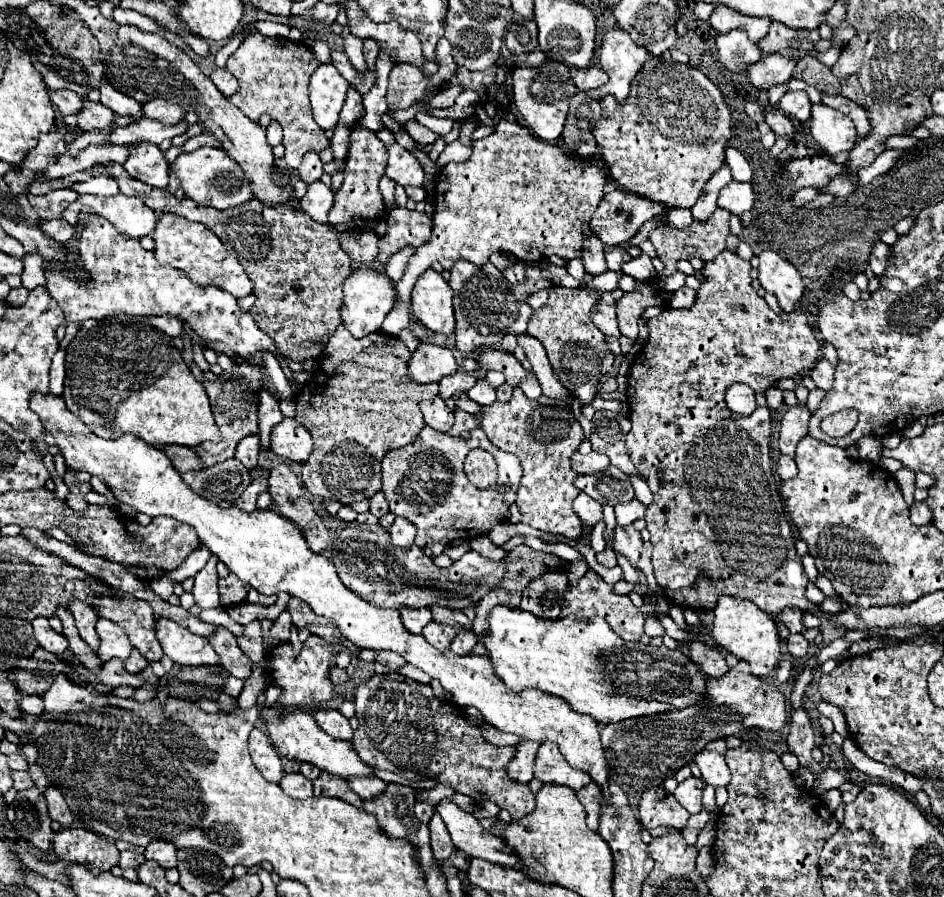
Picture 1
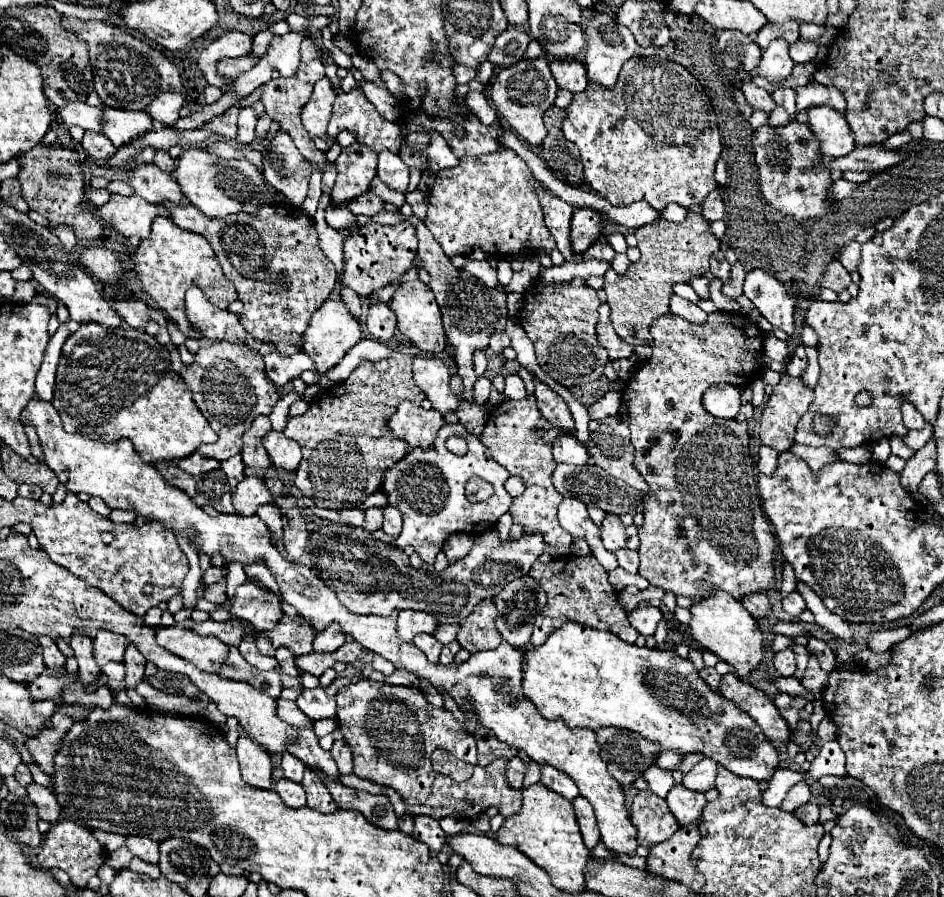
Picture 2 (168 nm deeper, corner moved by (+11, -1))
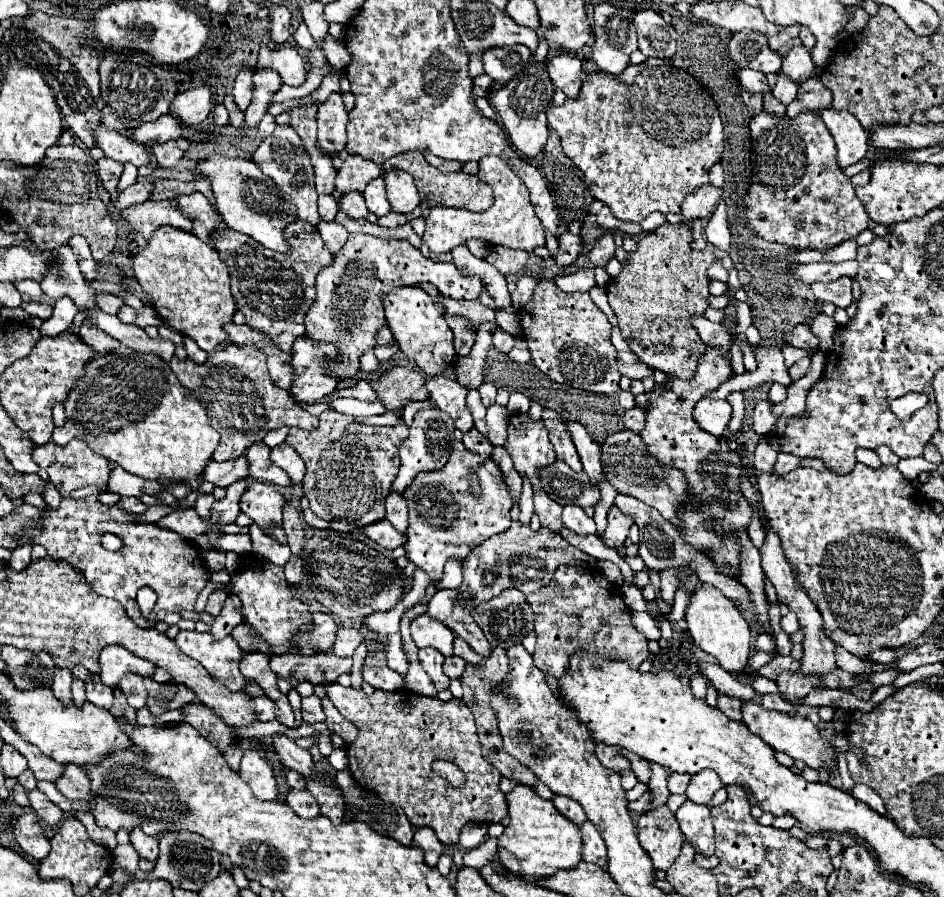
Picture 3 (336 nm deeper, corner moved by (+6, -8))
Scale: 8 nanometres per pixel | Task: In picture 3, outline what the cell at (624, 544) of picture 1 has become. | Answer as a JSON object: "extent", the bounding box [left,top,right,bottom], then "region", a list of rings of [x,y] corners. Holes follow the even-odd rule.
{"extent":[603,506,635,548],"region":[[[613,506],[609,510],[609,514],[607,514],[607,520],[609,520],[609,526],[607,526],[605,534],[603,534],[603,542],[607,546],[611,546],[611,548],[623,546],[623,542],[625,542],[625,538],[629,534],[629,528],[635,522],[633,516],[627,516],[617,506]]]}

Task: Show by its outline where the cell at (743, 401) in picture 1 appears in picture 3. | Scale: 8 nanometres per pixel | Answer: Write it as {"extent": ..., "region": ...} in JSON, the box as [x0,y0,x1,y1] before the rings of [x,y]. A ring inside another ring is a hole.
{"extent":[693,398,731,436],"region":[[[701,398],[693,410],[693,418],[701,430],[713,436],[723,436],[731,420],[731,406],[727,400]]]}

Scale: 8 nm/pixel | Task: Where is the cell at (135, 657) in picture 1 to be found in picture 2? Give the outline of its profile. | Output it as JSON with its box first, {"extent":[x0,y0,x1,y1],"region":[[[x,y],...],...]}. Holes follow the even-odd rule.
{"extent":[102,661,126,691],"region":[[[112,661],[112,663],[108,663],[108,665],[102,669],[102,673],[108,675],[108,685],[110,685],[112,691],[126,689],[126,685],[124,685],[124,663]]]}

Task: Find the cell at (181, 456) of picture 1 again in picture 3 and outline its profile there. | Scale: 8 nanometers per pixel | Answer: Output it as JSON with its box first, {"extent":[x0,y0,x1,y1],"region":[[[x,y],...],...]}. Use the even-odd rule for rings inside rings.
{"extent":[203,456,249,488],"region":[[[245,456],[227,462],[211,460],[203,472],[203,480],[209,480],[213,486],[221,486],[221,488],[227,488],[237,480],[245,480],[247,476],[249,476],[249,464]]]}

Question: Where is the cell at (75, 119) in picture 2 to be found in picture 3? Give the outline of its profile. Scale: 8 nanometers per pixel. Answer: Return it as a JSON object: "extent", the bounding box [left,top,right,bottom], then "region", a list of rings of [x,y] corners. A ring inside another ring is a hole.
{"extent":[95,124,153,166],"region":[[[103,124],[95,126],[95,140],[97,146],[113,160],[117,162],[131,162],[133,166],[149,166],[153,164],[153,158],[149,158],[149,150],[145,144],[137,144],[133,138],[121,136],[117,132],[109,132]]]}

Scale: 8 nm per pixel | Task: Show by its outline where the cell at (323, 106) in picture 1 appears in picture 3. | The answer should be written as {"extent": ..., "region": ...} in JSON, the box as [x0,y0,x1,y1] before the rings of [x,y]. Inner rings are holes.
{"extent":[317,92,347,154],"region":[[[335,92],[317,110],[317,126],[319,126],[317,142],[321,144],[323,150],[335,154],[345,148],[347,140],[345,124],[347,124],[347,110],[341,100],[341,94]]]}

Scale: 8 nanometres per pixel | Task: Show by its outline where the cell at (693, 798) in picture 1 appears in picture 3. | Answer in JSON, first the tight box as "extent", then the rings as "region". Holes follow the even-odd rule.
{"extent":[675,800,715,856],"region":[[[687,800],[677,812],[675,818],[681,826],[685,840],[695,848],[701,856],[713,856],[715,842],[713,842],[713,822],[711,812],[705,804],[695,804]]]}

